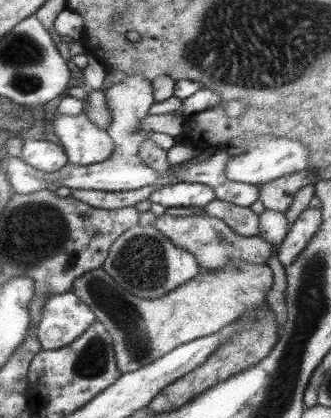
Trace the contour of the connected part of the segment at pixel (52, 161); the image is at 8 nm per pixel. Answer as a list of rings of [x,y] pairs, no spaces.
[[[26,140],[20,158],[41,172],[57,172],[66,162],[64,150],[48,140]]]

